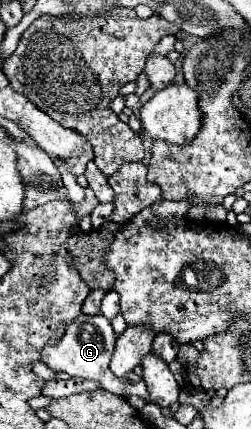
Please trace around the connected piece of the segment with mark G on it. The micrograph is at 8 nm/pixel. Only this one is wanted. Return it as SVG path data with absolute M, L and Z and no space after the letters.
M80 314L78 318L74 318L70 322L70 326L66 326L64 336L56 344L42 348L40 360L56 372L66 372L68 376L98 380L102 384L102 388L106 390L106 378L114 378L114 374L108 368L110 356L114 352L114 340L116 340L116 334L110 326L110 320L106 320L102 314L98 314L98 316Z

